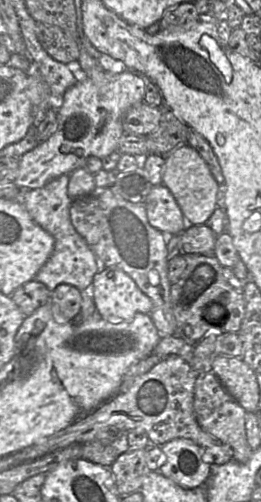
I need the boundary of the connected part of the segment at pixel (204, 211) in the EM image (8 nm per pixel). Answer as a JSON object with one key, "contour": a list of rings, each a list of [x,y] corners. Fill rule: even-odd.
{"contour":[[[188,144],[175,148],[165,156],[162,184],[165,185],[178,203],[187,223],[205,224],[217,207],[219,184],[213,177],[207,163],[200,154]]]}

